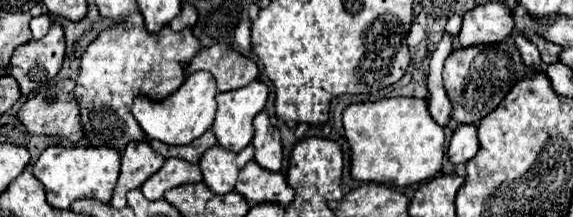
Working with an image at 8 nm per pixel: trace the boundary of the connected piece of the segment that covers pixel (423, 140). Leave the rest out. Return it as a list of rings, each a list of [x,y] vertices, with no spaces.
[[[416,97],[352,103],[344,109],[344,129],[350,143],[352,177],[358,181],[408,187],[432,179],[442,169],[444,129],[428,115],[428,101]]]

